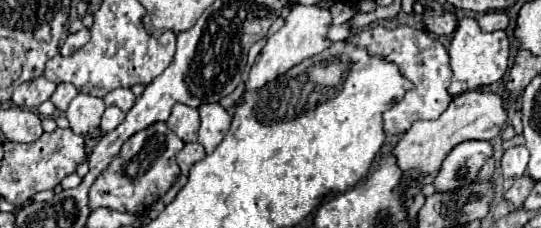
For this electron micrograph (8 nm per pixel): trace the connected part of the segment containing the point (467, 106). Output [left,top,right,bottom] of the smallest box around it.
[392,91,506,181]

